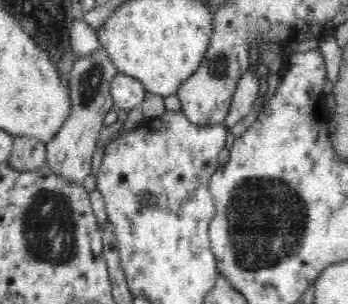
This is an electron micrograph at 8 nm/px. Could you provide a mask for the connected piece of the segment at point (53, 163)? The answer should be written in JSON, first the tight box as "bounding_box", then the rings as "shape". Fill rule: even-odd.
{"bounding_box":[45,47,118,184],"shape":[[[98,47],[90,57],[75,57],[69,77],[70,115],[64,120],[56,135],[45,142],[46,164],[54,174],[68,184],[83,184],[92,174],[92,155],[100,131],[105,127],[104,116],[114,106],[110,95],[110,82],[118,75],[117,67],[110,61],[103,47]]]}

